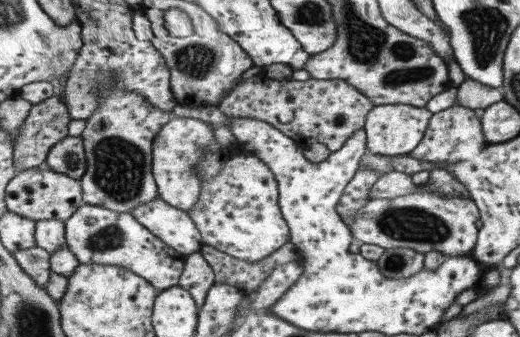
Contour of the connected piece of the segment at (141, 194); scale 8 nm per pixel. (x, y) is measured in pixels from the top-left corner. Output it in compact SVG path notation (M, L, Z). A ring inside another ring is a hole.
M96 77L96 86L100 91L100 108L87 119L85 131L81 137L84 139L88 169L81 178L84 199L87 204L102 205L121 213L131 213L141 204L151 203L159 197L160 190L152 171L154 165L154 141L164 125L167 125L173 114L163 111L160 107L149 103L138 91L116 89L114 77Z

